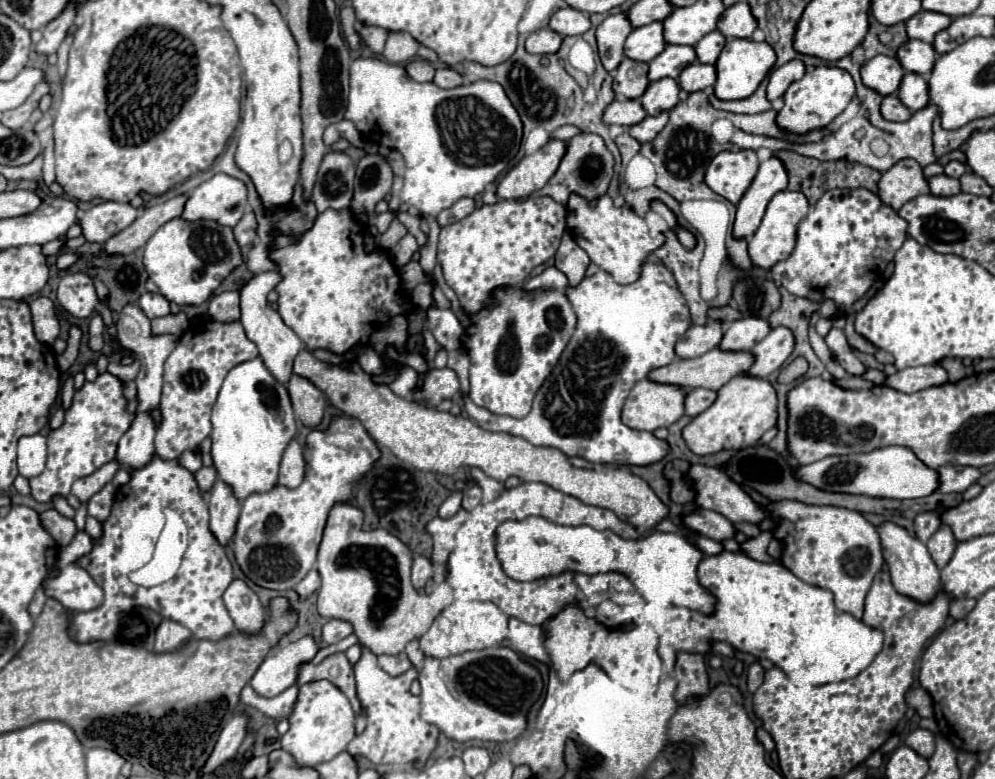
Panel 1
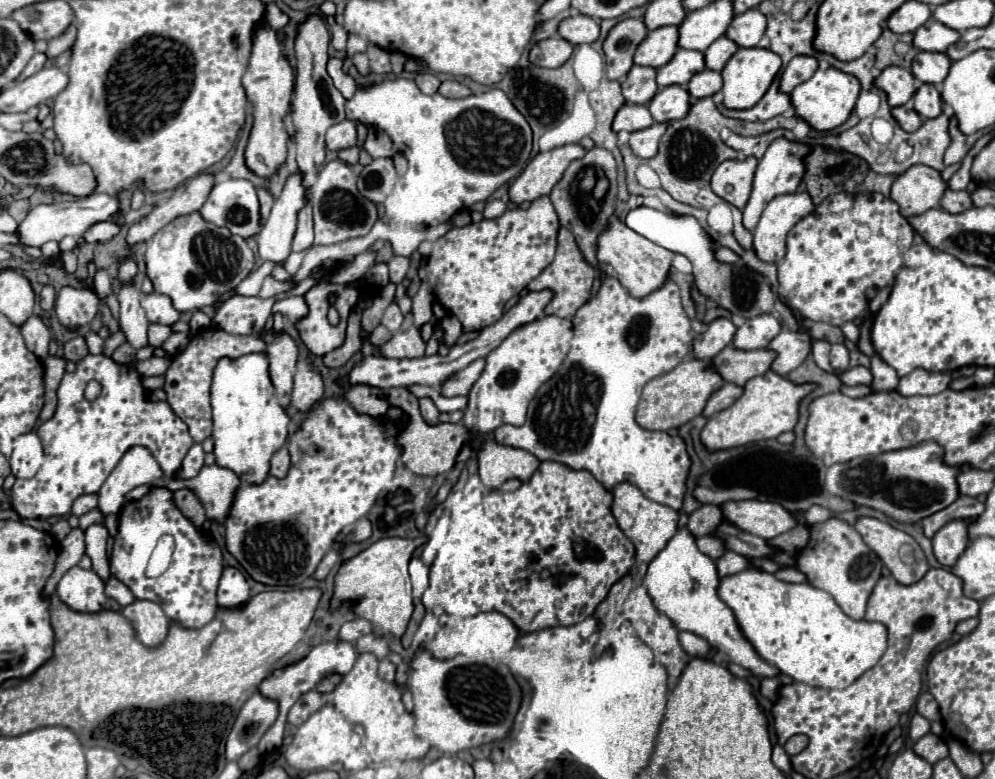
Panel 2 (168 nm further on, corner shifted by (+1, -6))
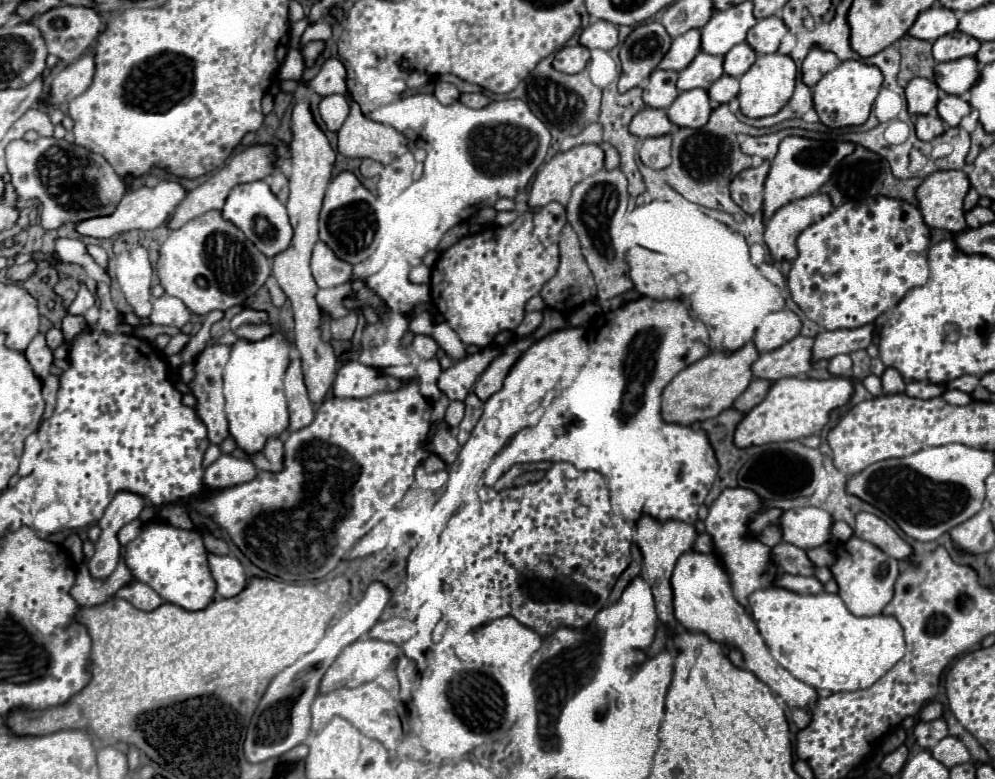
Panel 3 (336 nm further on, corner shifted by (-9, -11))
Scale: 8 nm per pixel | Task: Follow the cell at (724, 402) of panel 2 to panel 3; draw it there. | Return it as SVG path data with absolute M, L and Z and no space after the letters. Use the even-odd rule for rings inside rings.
M752 379L750 387L736 399L736 405L732 405L732 407L738 409L738 411L748 413L748 411L754 409L758 403L762 403L762 399L766 397L770 385L772 385L772 381L768 381L768 379Z

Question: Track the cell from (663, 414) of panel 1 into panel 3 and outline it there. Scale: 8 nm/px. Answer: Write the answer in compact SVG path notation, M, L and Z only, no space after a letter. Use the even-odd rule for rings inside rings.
M746 343L738 351L714 351L708 357L692 363L680 371L662 393L662 415L668 423L692 425L716 417L724 409L732 407L734 399L746 391L752 381L752 363L758 359L754 343Z

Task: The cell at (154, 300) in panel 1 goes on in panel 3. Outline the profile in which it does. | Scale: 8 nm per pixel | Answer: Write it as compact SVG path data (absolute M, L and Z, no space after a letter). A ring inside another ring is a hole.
M162 295L154 299L154 311L150 315L150 321L154 325L174 325L184 327L190 321L190 309L178 299L170 295Z

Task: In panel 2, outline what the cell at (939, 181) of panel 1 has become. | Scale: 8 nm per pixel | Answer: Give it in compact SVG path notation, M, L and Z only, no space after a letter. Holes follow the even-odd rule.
M946 190L944 196L942 196L942 202L940 206L946 210L946 212L952 212L952 214L958 214L958 212L964 212L972 206L972 200L970 200L970 194L966 190Z

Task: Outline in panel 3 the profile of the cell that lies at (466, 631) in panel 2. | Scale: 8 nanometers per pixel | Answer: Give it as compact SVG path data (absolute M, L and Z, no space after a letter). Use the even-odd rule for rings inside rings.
M502 617L502 619L490 621L488 625L478 627L472 633L466 633L456 645L456 655L462 661L482 661L482 663L488 661L488 663L492 663L498 659L510 659L510 661L516 661L514 665L524 665L540 649L540 645L542 645L542 637L534 629L524 627L514 617Z

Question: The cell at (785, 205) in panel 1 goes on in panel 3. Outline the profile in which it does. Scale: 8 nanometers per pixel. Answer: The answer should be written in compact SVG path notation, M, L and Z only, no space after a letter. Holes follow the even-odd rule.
M814 193L804 199L796 199L780 207L768 221L764 241L770 249L774 261L794 261L798 255L796 239L798 235L820 221L832 211L830 197L824 193Z

